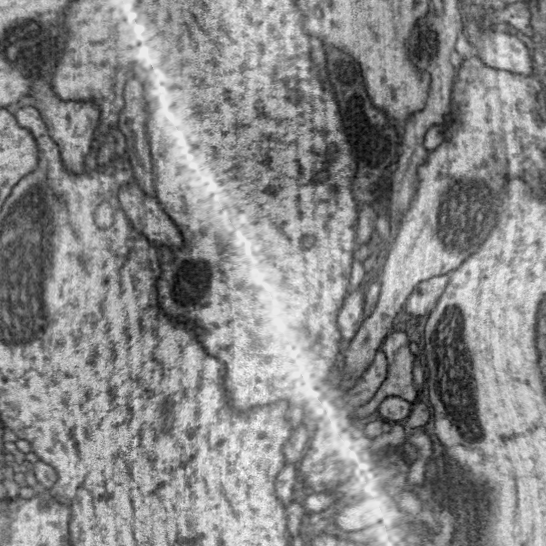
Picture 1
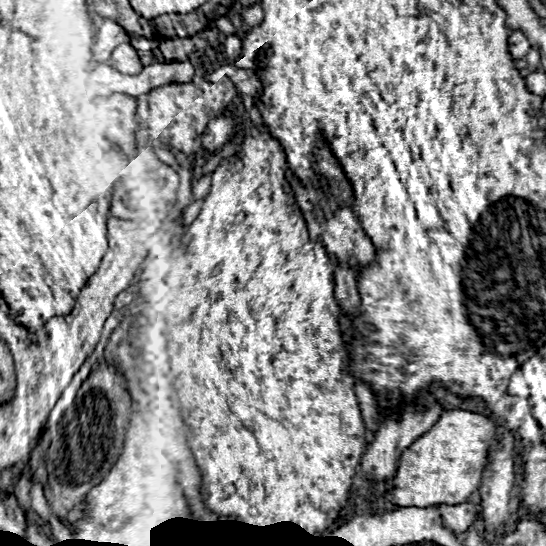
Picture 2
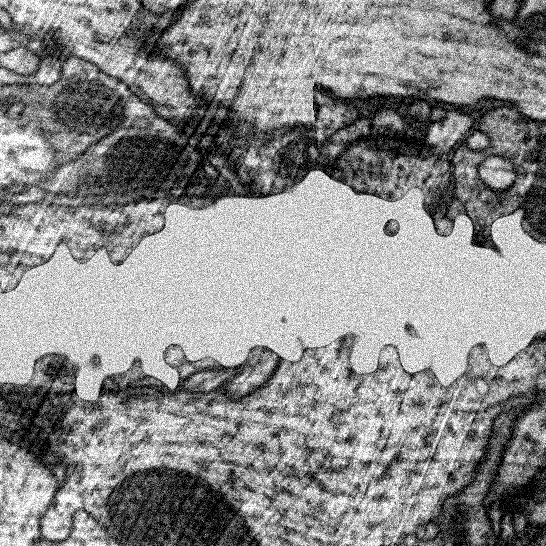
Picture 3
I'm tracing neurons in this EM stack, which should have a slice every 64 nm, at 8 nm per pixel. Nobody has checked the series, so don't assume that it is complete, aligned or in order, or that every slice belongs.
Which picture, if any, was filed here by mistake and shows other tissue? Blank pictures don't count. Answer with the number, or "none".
none

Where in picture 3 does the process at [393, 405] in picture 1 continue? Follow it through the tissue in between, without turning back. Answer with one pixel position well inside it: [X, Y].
[441, 137]

